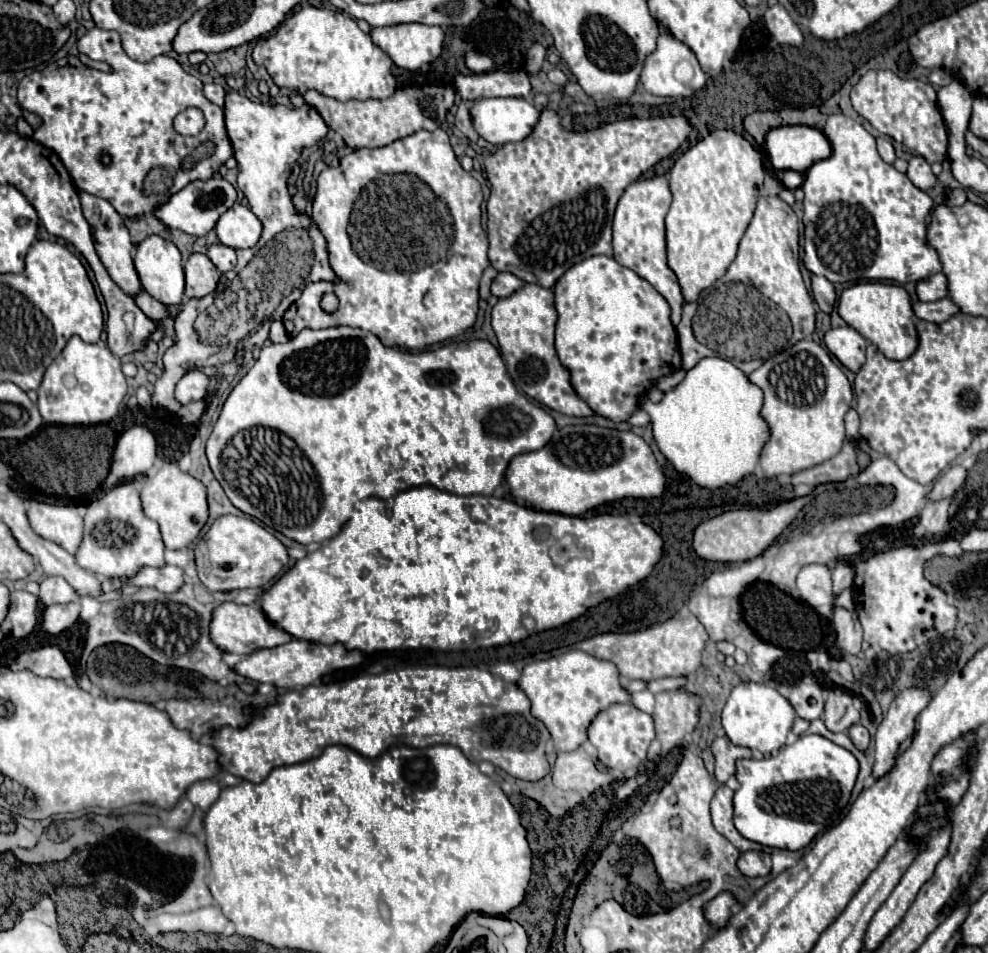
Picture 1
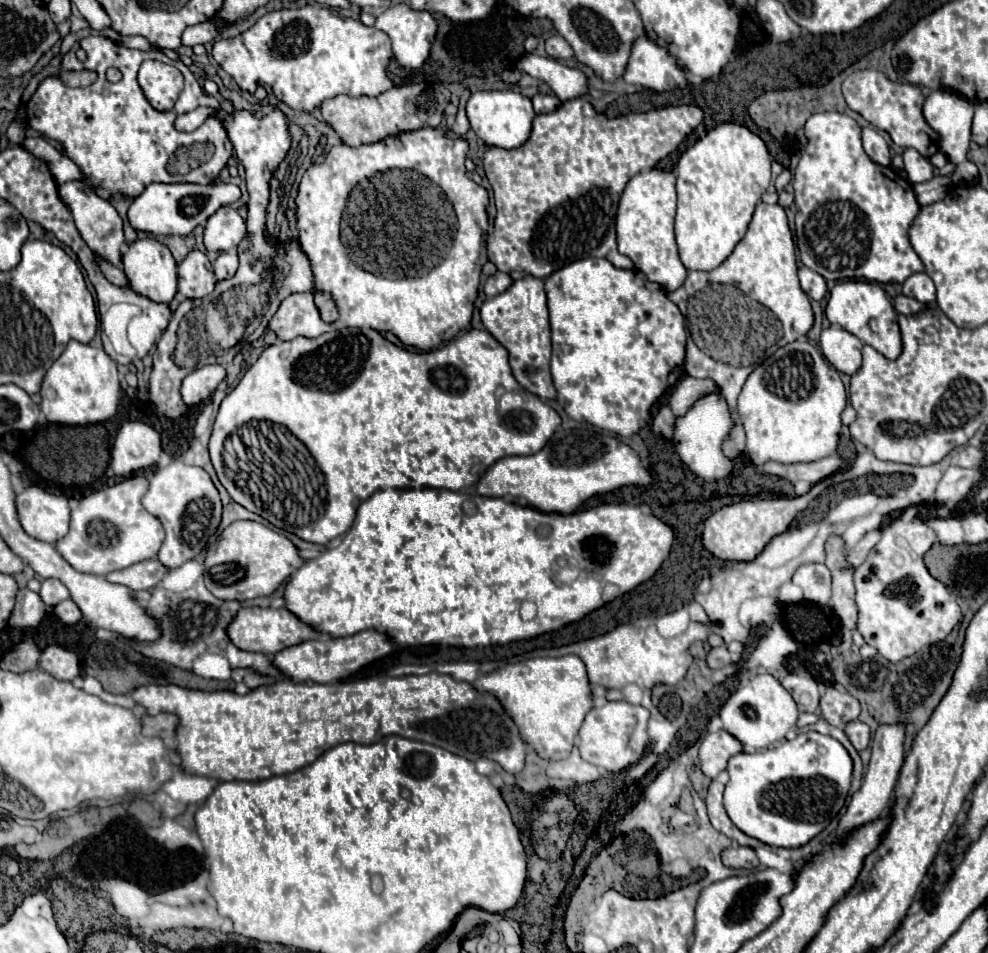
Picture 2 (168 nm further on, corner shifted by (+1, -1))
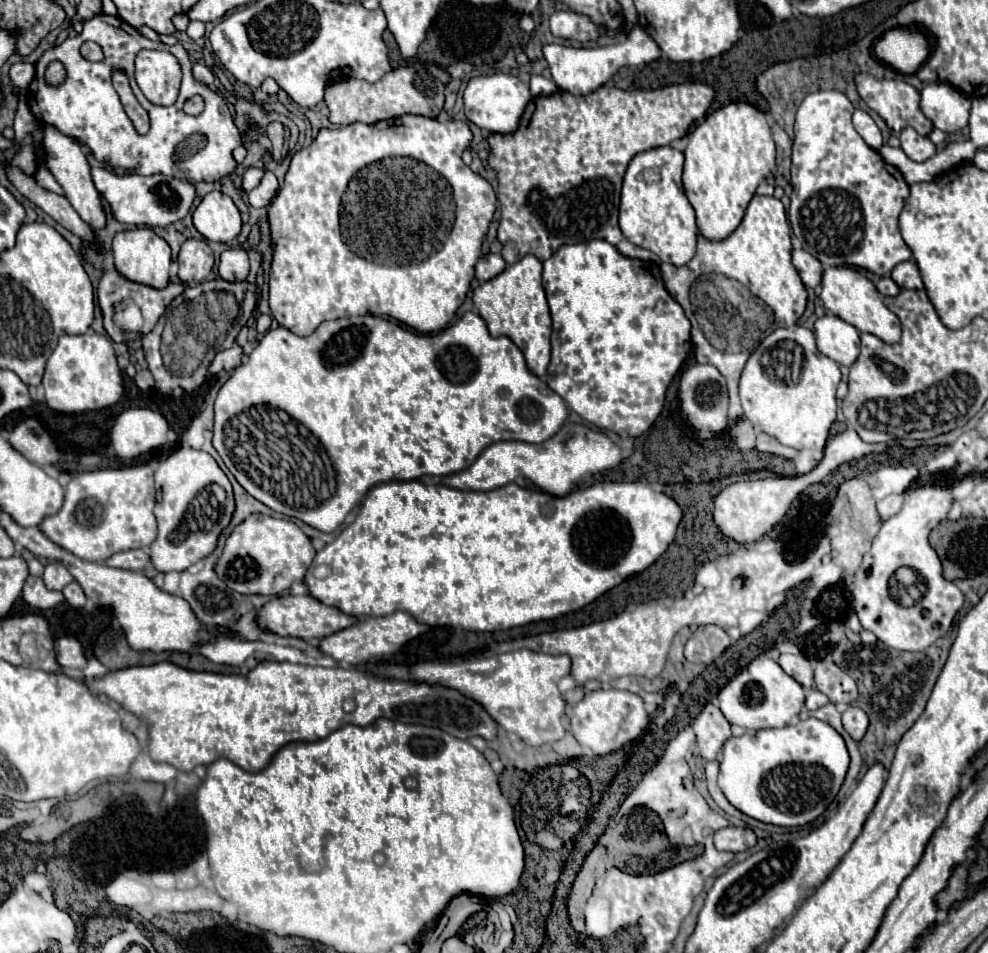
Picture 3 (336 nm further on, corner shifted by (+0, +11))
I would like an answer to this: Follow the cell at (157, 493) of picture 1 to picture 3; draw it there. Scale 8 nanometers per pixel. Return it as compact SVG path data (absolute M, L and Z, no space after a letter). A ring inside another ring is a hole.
M179 448L177 452L173 452L169 458L165 458L159 468L155 470L155 488L157 488L157 504L155 504L155 518L157 518L157 538L155 542L149 546L149 556L153 562L153 568L157 572L183 572L189 566L193 566L195 562L207 558L219 542L221 532L229 526L233 512L235 512L235 500L233 500L233 488L229 478L225 476L225 472L219 468L219 464L213 460L213 456L209 456L207 452L201 450L193 450L193 448ZM209 484L219 484L225 492L227 492L227 502L225 502L225 510L223 516L215 522L215 526L209 532L203 530L189 530L183 526L185 522L185 512L191 504L191 500Z

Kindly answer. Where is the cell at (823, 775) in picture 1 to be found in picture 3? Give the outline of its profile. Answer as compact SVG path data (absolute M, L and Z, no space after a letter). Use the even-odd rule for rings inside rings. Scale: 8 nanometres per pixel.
M807 718L785 728L763 728L757 732L745 732L743 736L731 736L723 744L723 760L719 762L719 788L725 798L743 814L777 826L803 826L821 816L837 796L849 768L849 752L841 734L829 724Z

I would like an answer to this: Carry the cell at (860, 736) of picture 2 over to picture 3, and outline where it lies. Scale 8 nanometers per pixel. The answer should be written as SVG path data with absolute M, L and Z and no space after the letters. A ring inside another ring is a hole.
M849 706L845 712L843 712L843 728L849 732L849 736L853 740L861 740L867 732L867 726L869 726L869 720L865 716L865 712L861 708L855 708L855 706Z

